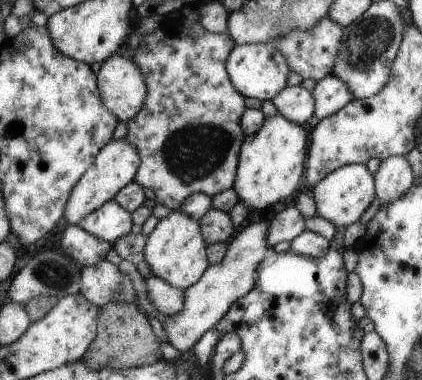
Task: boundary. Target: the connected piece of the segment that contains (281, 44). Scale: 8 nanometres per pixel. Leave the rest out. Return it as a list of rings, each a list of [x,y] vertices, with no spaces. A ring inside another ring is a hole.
[[[326,17],[312,30],[289,32],[289,35],[272,42],[272,46],[285,56],[291,71],[299,73],[303,78],[311,78],[318,82],[333,73],[336,66],[336,55],[343,36],[343,27],[330,17]]]

